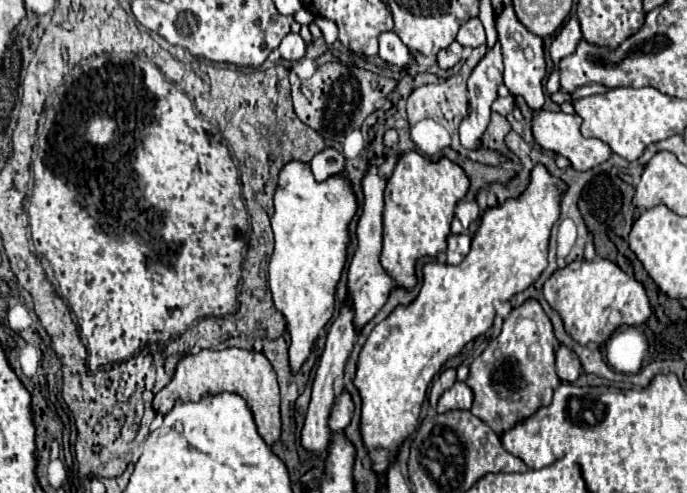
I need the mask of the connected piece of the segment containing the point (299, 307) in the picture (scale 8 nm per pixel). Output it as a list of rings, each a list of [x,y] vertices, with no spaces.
[[[290,160],[278,174],[274,192],[274,254],[268,264],[268,284],[276,308],[286,318],[290,332],[290,364],[298,372],[308,358],[314,340],[334,314],[334,292],[346,264],[350,246],[348,226],[356,214],[356,194],[344,174],[316,182],[310,164]]]

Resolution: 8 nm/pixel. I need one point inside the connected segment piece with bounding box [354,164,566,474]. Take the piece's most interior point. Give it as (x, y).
(456, 304)

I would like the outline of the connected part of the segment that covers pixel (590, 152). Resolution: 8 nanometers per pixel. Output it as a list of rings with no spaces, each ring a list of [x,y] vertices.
[[[540,110],[534,114],[534,120],[532,120],[532,134],[534,134],[534,140],[546,148],[546,150],[552,150],[564,158],[568,158],[572,162],[572,166],[578,170],[578,172],[586,172],[602,162],[606,162],[612,154],[610,146],[604,144],[602,140],[596,140],[596,138],[584,138],[580,134],[580,124],[582,124],[582,118],[578,114],[564,114],[564,112],[548,112],[548,110]]]

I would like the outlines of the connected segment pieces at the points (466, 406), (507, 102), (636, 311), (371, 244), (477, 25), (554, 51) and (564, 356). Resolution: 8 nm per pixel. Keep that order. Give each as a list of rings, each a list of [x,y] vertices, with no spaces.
[[[456,382],[452,388],[448,388],[440,400],[438,400],[438,412],[448,412],[448,410],[470,410],[472,406],[472,390],[464,382]]]
[[[512,94],[506,96],[506,98],[496,98],[494,104],[492,104],[492,110],[498,112],[498,114],[502,114],[502,116],[506,116],[508,112],[512,112],[512,108],[514,108],[514,96]]]
[[[604,258],[570,262],[566,268],[556,270],[544,284],[544,298],[560,314],[564,330],[582,346],[590,342],[604,344],[618,326],[640,326],[652,314],[644,286]]]
[[[376,158],[370,162],[368,172],[362,180],[364,186],[364,212],[358,220],[358,248],[356,254],[350,262],[350,270],[348,270],[348,296],[352,298],[352,308],[354,308],[354,318],[352,324],[356,330],[362,330],[378,312],[380,308],[386,304],[388,294],[392,290],[392,278],[384,272],[384,268],[380,266],[380,252],[382,252],[382,210],[384,210],[384,188],[386,182],[384,178],[378,174],[378,168],[382,166],[382,158]]]
[[[478,18],[468,20],[468,22],[460,28],[460,32],[458,32],[458,36],[456,36],[456,42],[460,42],[464,48],[476,48],[476,46],[486,44],[486,34],[484,34],[482,22],[480,22]]]
[[[570,16],[564,26],[560,28],[558,36],[552,40],[552,46],[550,46],[550,56],[552,56],[552,62],[558,64],[562,58],[570,56],[578,42],[582,40],[582,34],[580,34],[580,22],[576,16]]]
[[[560,346],[556,352],[556,370],[562,382],[574,382],[580,376],[580,360],[578,356],[570,350]]]

